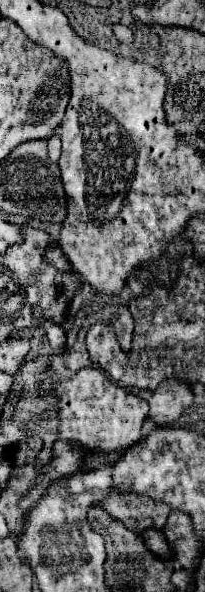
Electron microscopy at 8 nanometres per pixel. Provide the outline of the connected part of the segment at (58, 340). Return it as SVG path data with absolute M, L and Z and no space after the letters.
M39 308L34 310L35 314L39 317L42 327L46 330L51 348L53 351L58 351L66 343L66 334L62 327L47 321Z

